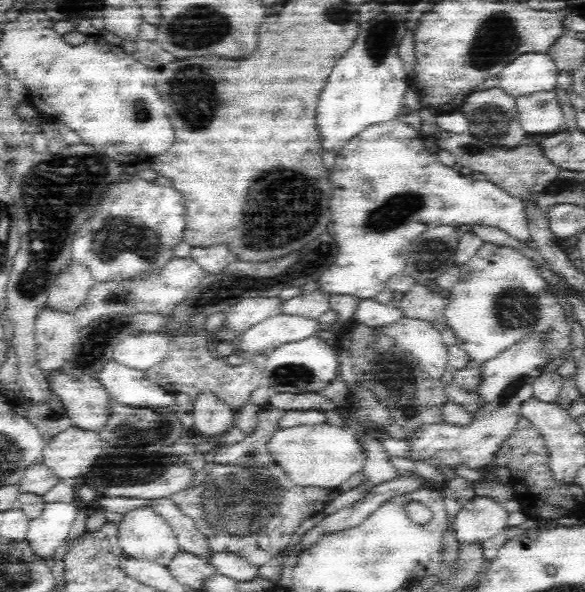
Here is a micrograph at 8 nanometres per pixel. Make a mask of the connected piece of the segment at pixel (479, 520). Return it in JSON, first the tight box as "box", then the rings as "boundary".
{"box":[450,496,508,543],"boundary":[[[475,496],[450,519],[459,543],[483,542],[507,529],[508,512],[488,497]]]}

